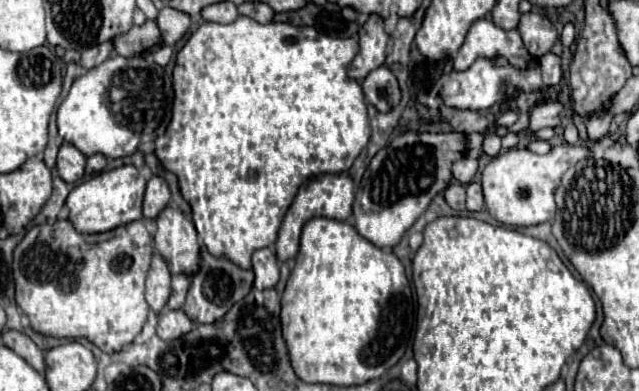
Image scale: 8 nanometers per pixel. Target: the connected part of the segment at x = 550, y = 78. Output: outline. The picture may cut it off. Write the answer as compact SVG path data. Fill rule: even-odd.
M547 53L539 59L541 71L543 71L543 83L547 87L553 87L557 83L561 83L561 61L555 53Z

